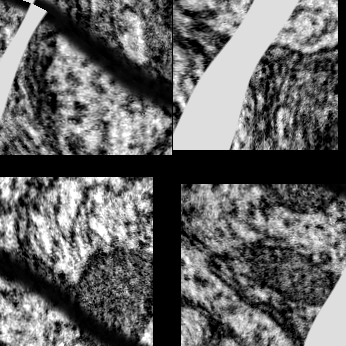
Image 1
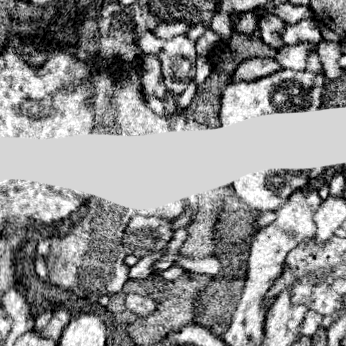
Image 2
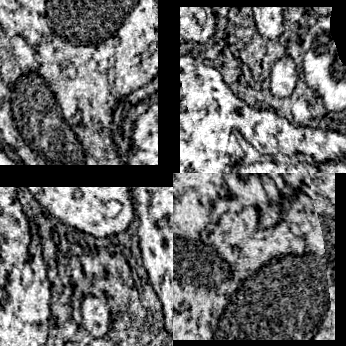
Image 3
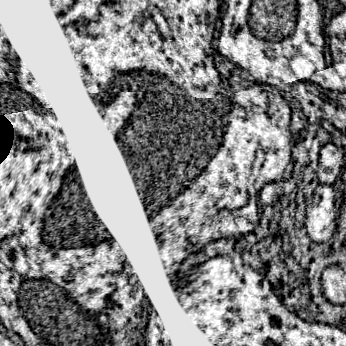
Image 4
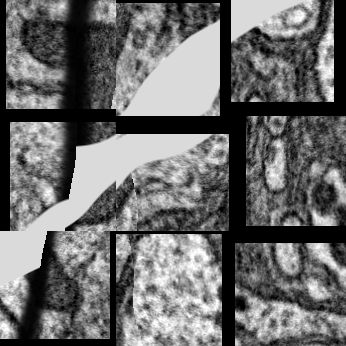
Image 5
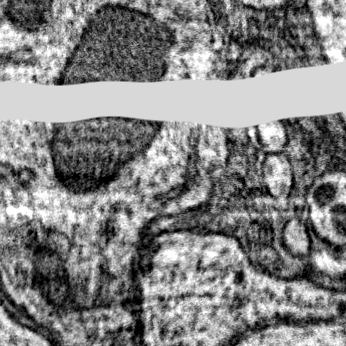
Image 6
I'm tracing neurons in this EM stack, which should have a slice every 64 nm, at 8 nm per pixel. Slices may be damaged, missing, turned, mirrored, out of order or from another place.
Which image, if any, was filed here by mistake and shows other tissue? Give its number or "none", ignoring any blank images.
2

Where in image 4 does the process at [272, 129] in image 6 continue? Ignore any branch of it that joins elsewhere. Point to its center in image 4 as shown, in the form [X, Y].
[332, 161]

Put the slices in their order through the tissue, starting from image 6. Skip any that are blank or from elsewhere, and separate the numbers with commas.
6, 4, 5, 3, 1

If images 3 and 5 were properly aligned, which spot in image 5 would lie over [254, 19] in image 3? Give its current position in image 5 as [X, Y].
[263, 173]

